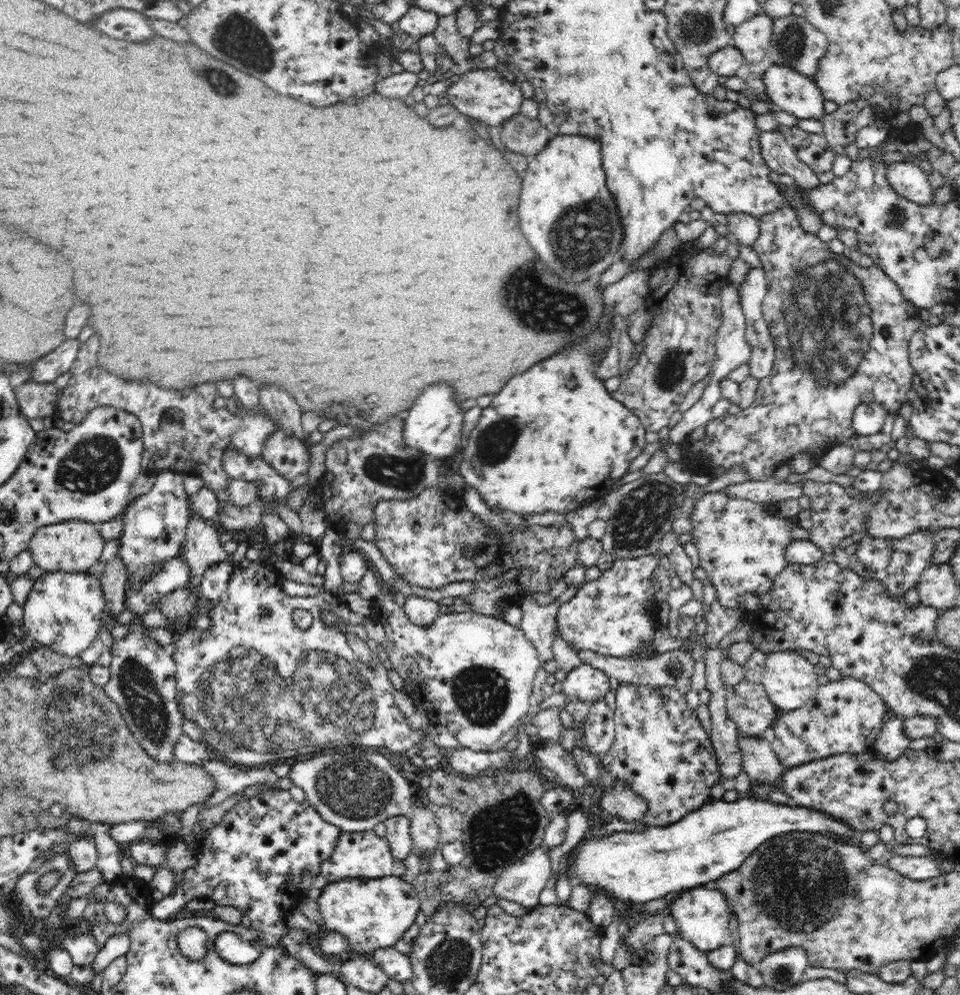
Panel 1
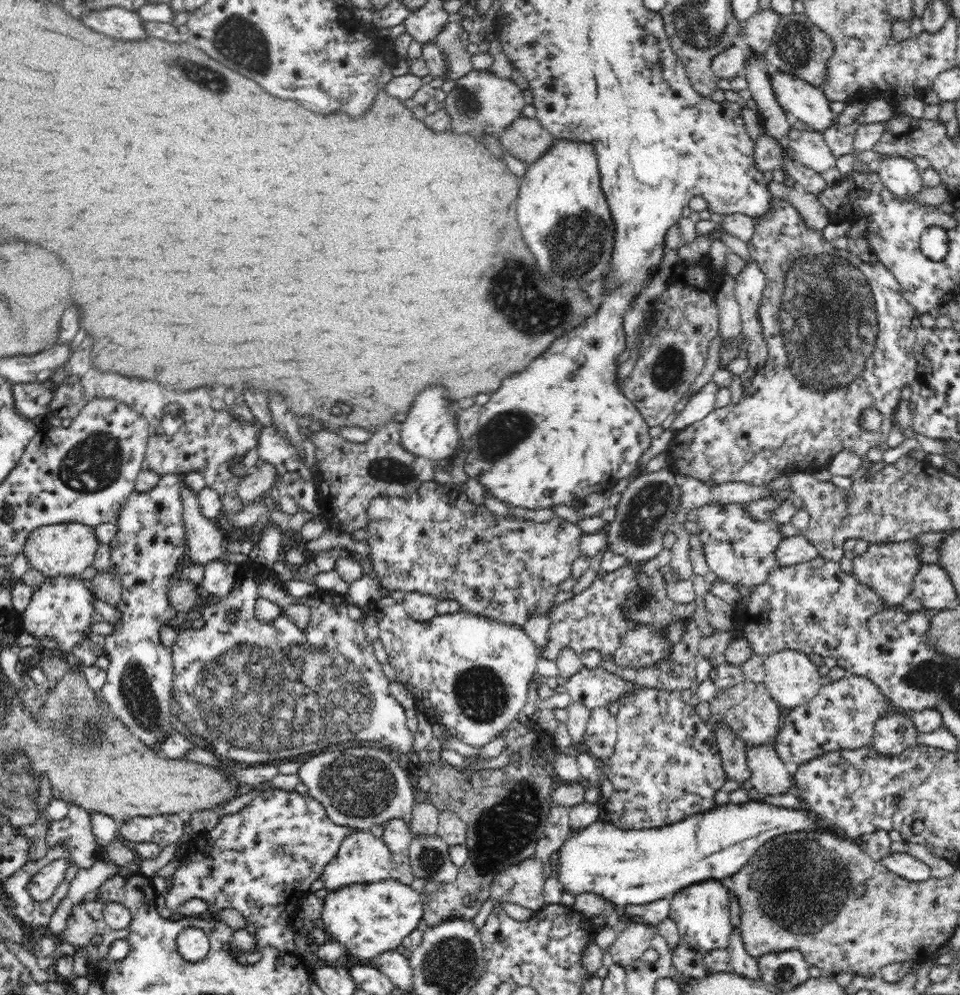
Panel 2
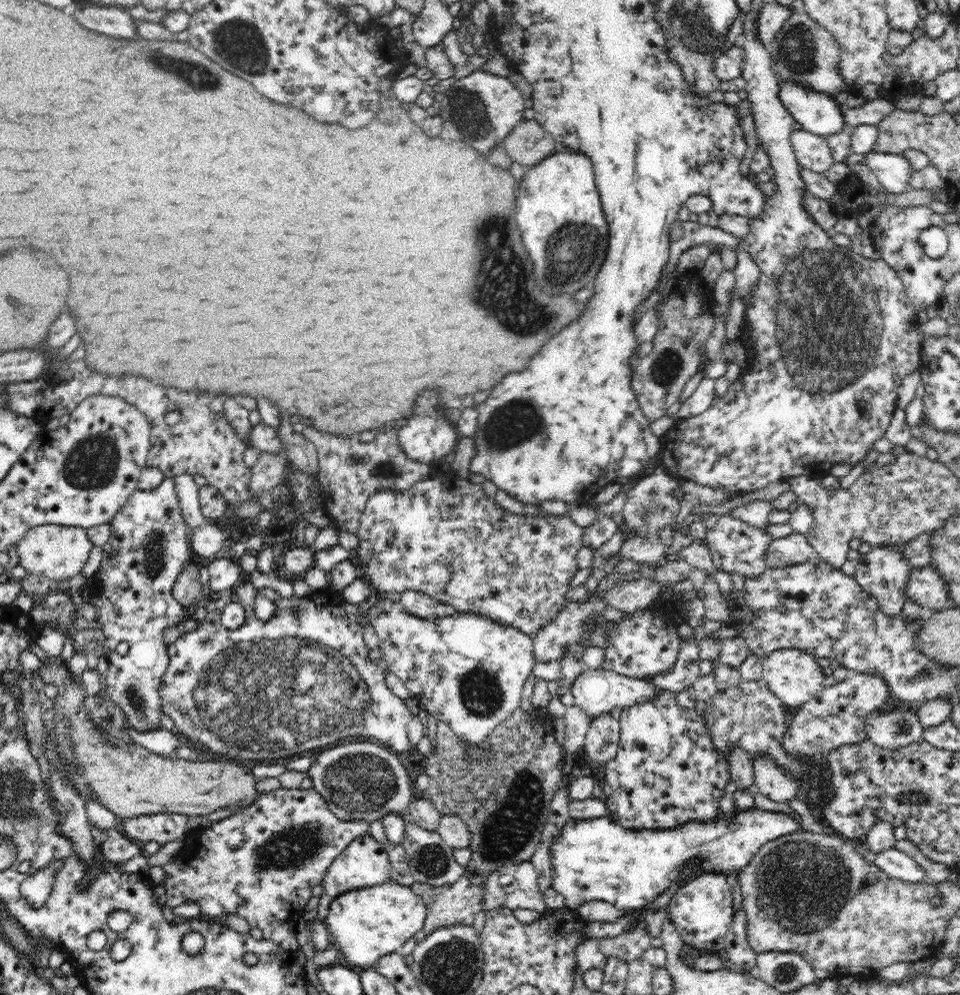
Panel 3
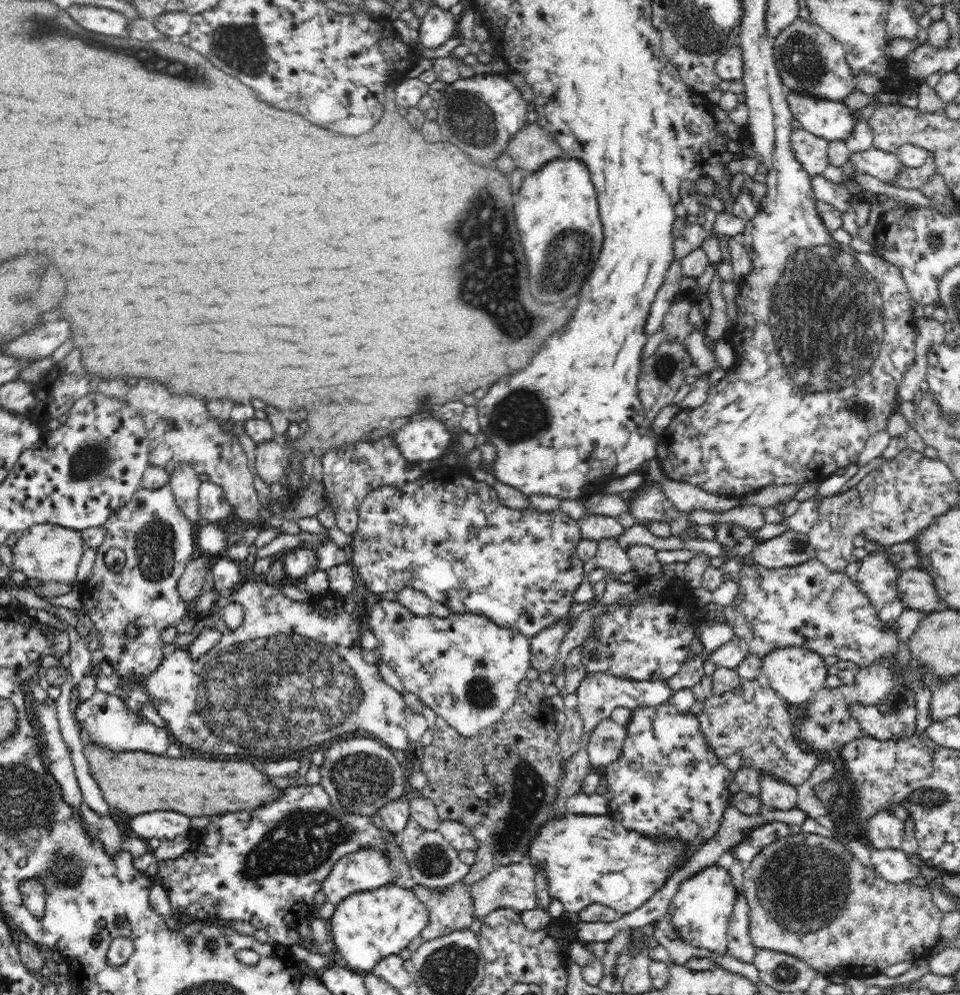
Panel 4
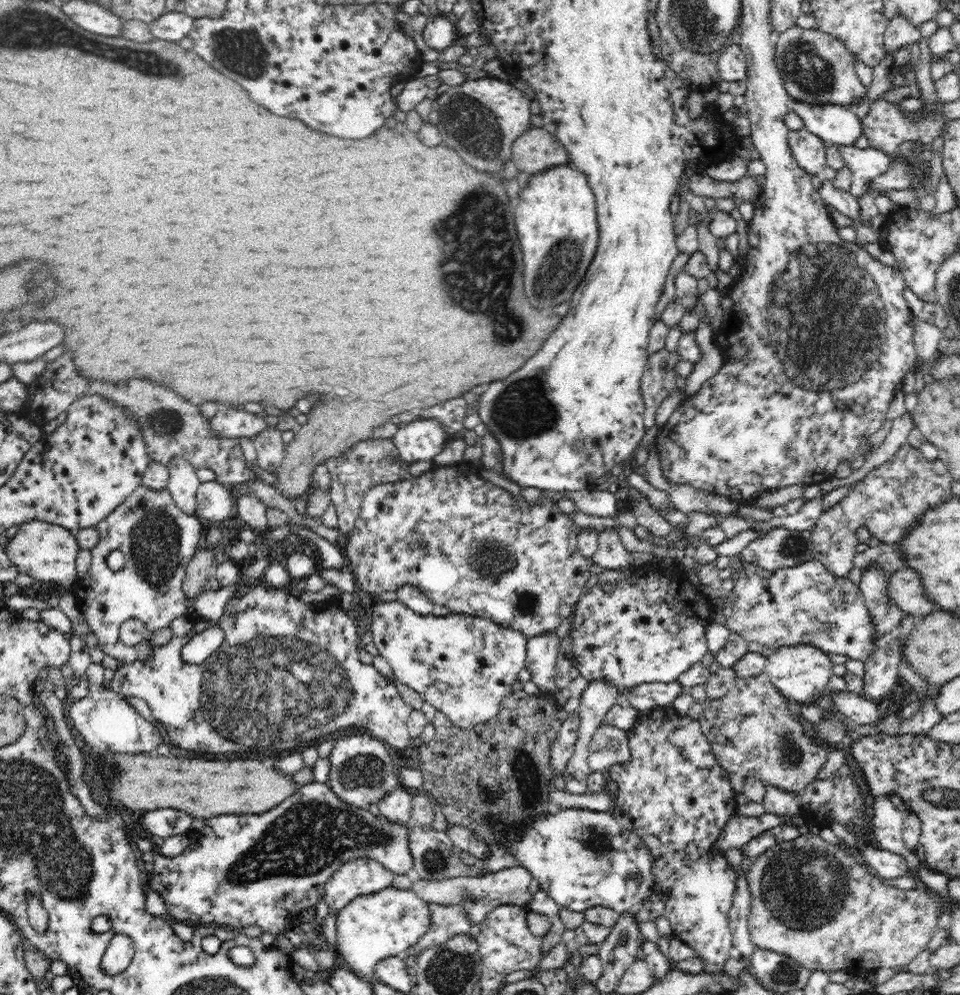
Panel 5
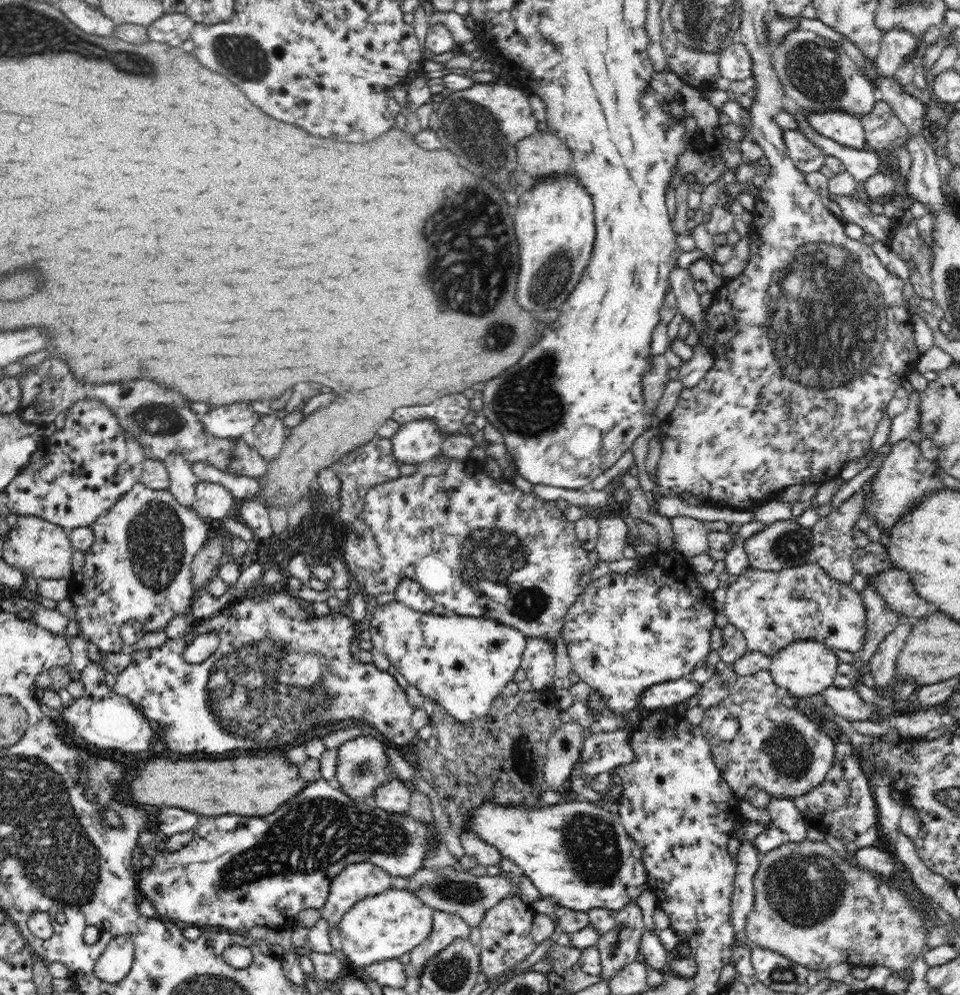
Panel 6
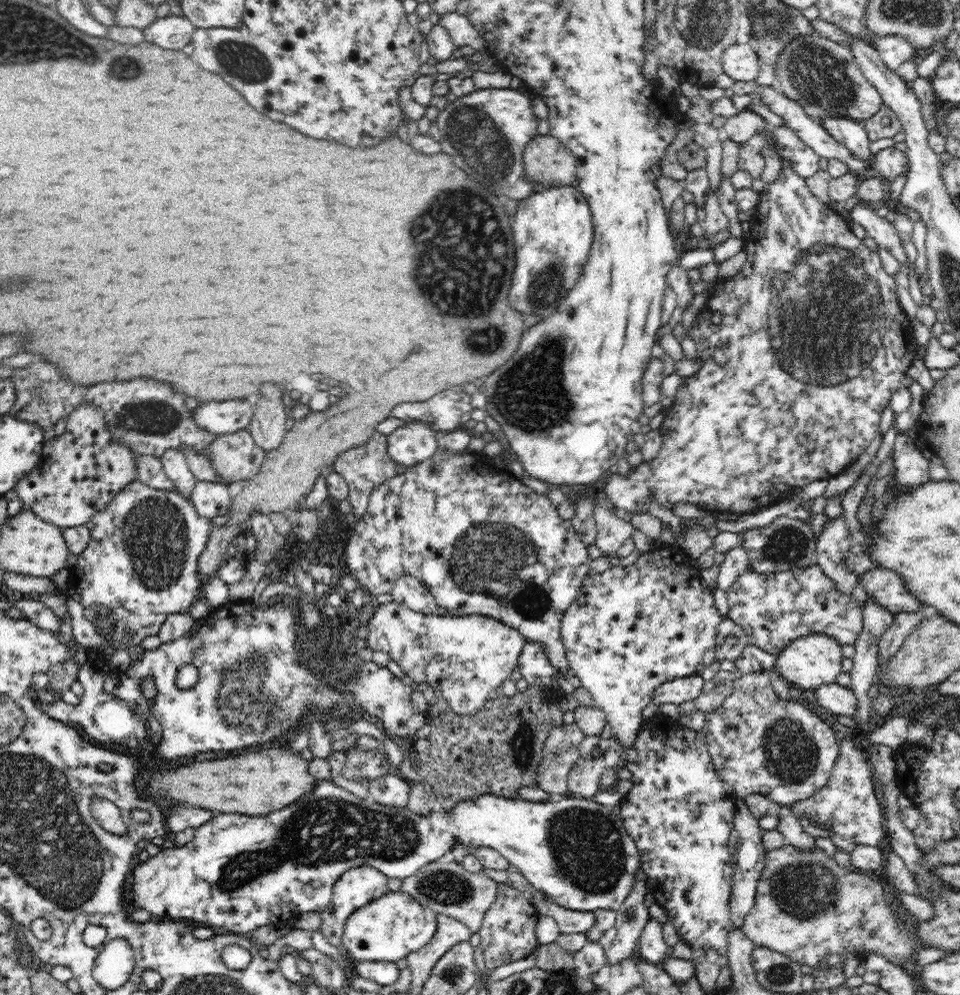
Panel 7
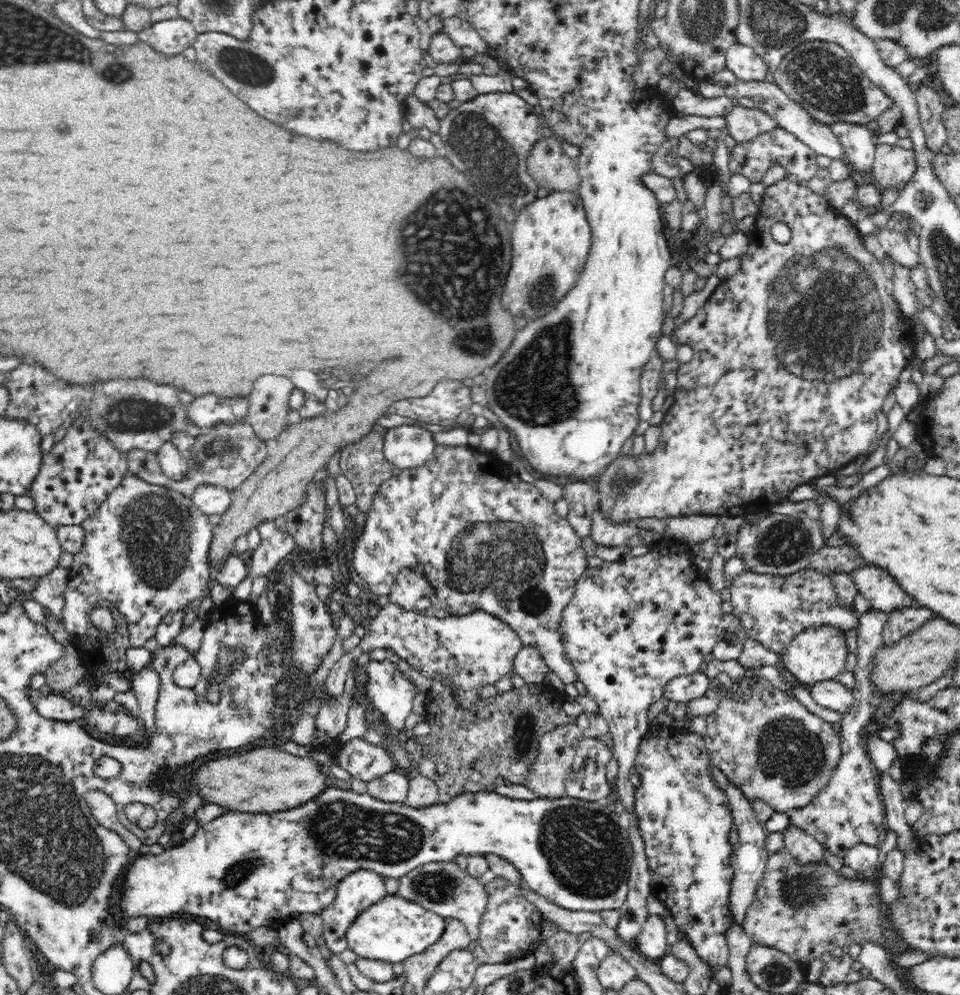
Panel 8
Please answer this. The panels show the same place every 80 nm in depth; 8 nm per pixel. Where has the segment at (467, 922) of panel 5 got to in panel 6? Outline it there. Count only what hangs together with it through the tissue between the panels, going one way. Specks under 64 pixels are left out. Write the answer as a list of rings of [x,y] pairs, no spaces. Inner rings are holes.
[[[433,909],[432,930],[426,941],[410,952],[410,962],[420,974],[432,956],[446,949],[456,938],[467,938],[471,926],[468,926],[457,914]]]

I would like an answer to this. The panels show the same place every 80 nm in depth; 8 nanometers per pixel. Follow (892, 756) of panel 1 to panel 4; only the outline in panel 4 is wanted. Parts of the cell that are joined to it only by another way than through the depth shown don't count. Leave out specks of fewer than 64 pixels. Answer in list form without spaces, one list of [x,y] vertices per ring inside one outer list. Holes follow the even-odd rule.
[[[854,703],[851,713],[860,723],[865,736],[878,739],[879,742],[902,742],[902,739],[921,732],[916,726],[914,706],[884,716],[876,706]]]

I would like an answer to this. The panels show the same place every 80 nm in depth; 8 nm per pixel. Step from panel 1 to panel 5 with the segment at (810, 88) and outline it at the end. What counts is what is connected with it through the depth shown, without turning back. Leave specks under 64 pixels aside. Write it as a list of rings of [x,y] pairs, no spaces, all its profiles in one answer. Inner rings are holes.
[[[794,100],[793,112],[804,121],[804,129],[826,143],[850,145],[863,134],[861,112],[846,104],[808,104]]]

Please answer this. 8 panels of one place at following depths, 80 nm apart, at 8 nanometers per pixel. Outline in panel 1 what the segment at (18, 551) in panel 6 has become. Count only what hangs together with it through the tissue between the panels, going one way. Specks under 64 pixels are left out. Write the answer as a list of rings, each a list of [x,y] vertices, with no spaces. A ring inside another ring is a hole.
[[[72,520],[50,526],[42,526],[32,538],[29,551],[32,553],[33,561],[44,571],[66,570],[74,572],[87,572],[88,568],[94,566],[102,554],[102,548],[106,539],[98,525],[80,520]]]

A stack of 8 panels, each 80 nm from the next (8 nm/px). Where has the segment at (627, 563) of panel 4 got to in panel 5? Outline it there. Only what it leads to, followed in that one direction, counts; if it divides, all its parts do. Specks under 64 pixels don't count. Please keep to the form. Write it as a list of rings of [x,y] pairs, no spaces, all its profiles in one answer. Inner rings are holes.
[[[615,530],[597,534],[598,548],[590,558],[590,564],[597,564],[607,570],[618,570],[628,566],[629,550]]]

